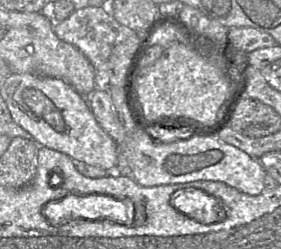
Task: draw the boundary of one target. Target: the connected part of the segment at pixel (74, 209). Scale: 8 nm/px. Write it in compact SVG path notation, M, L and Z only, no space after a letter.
M68 194L48 203L43 214L52 225L60 225L71 220L105 217L120 225L132 226L135 207L130 199L117 200L106 195Z

